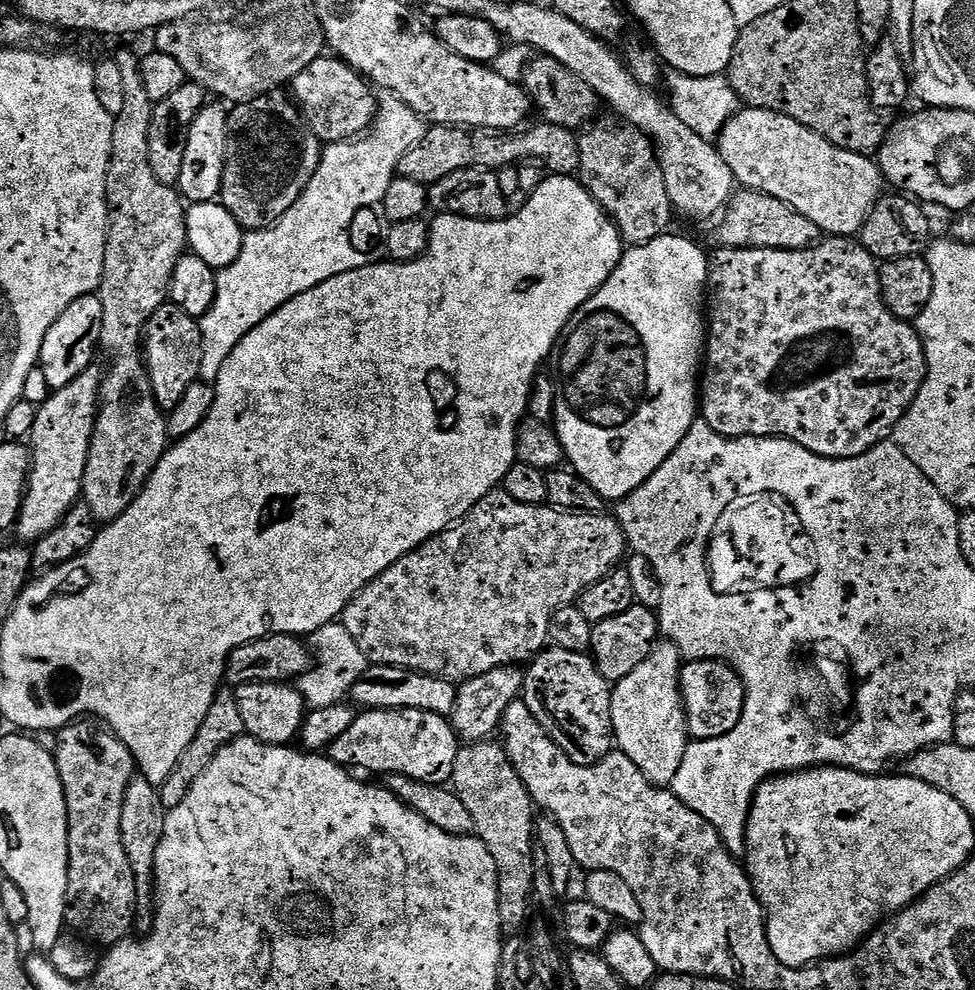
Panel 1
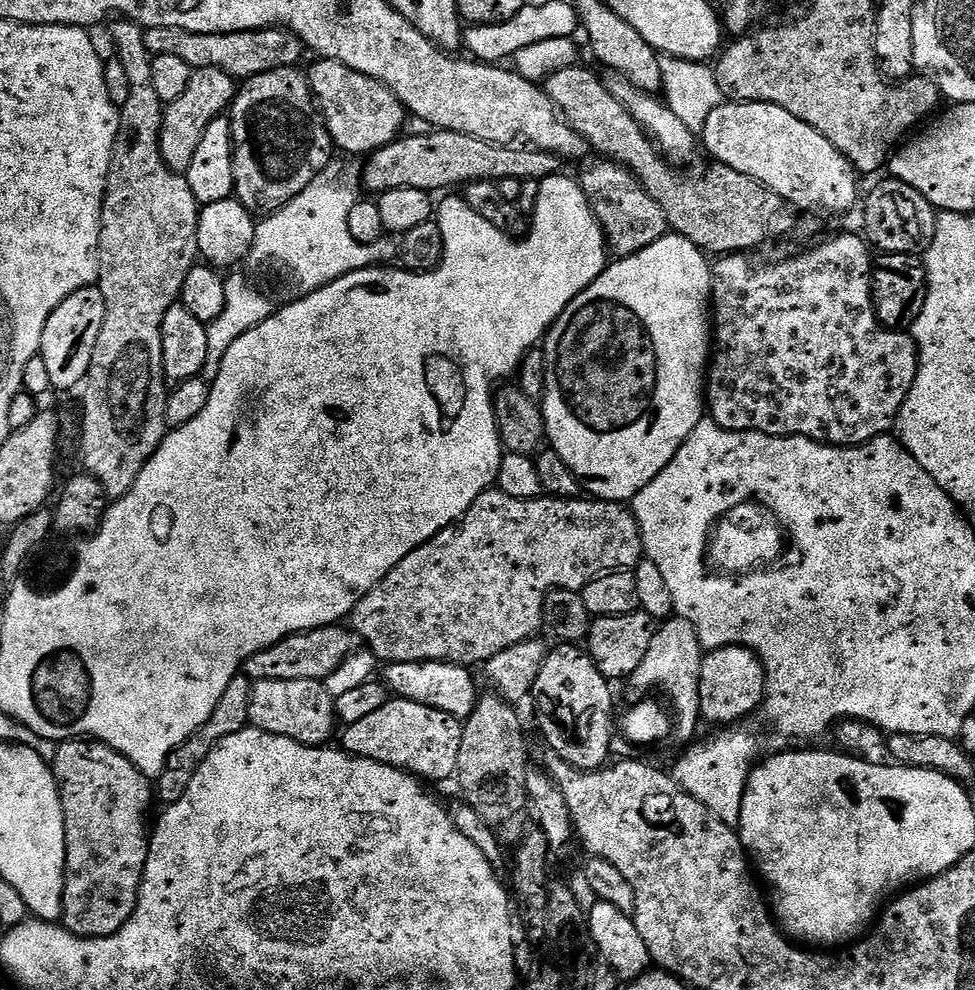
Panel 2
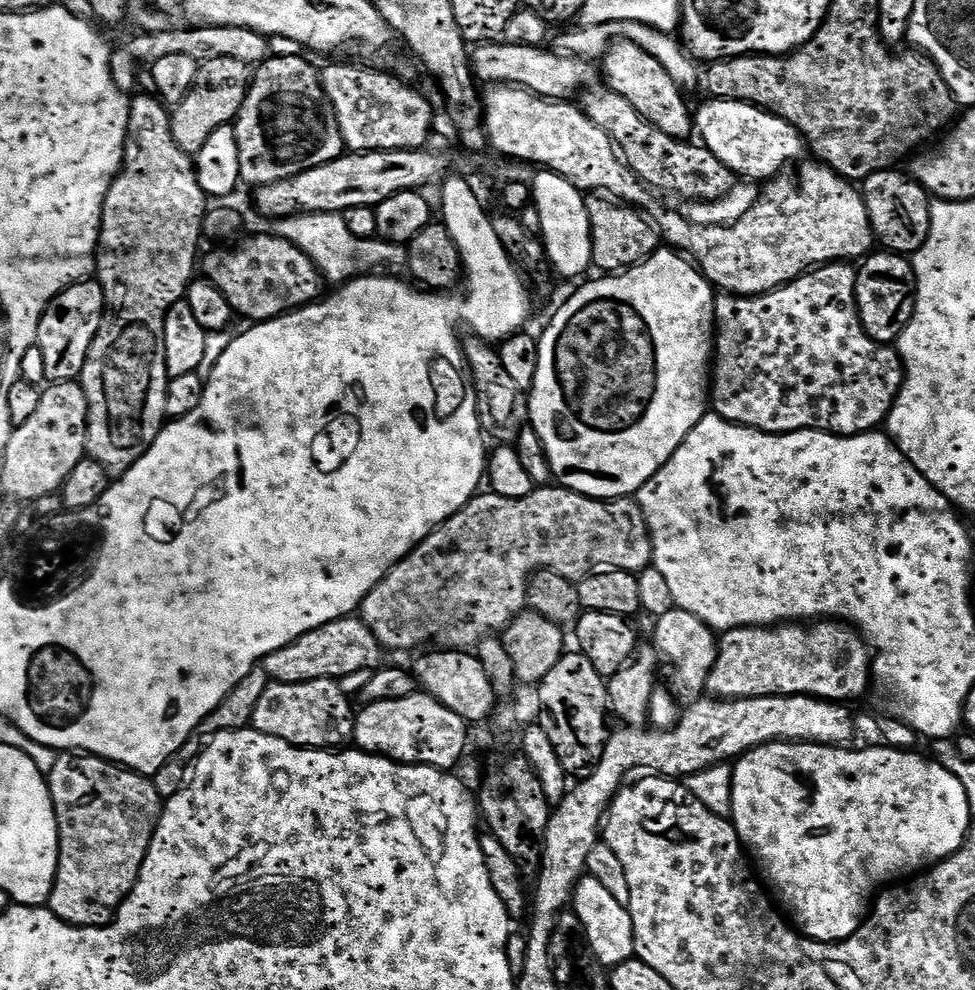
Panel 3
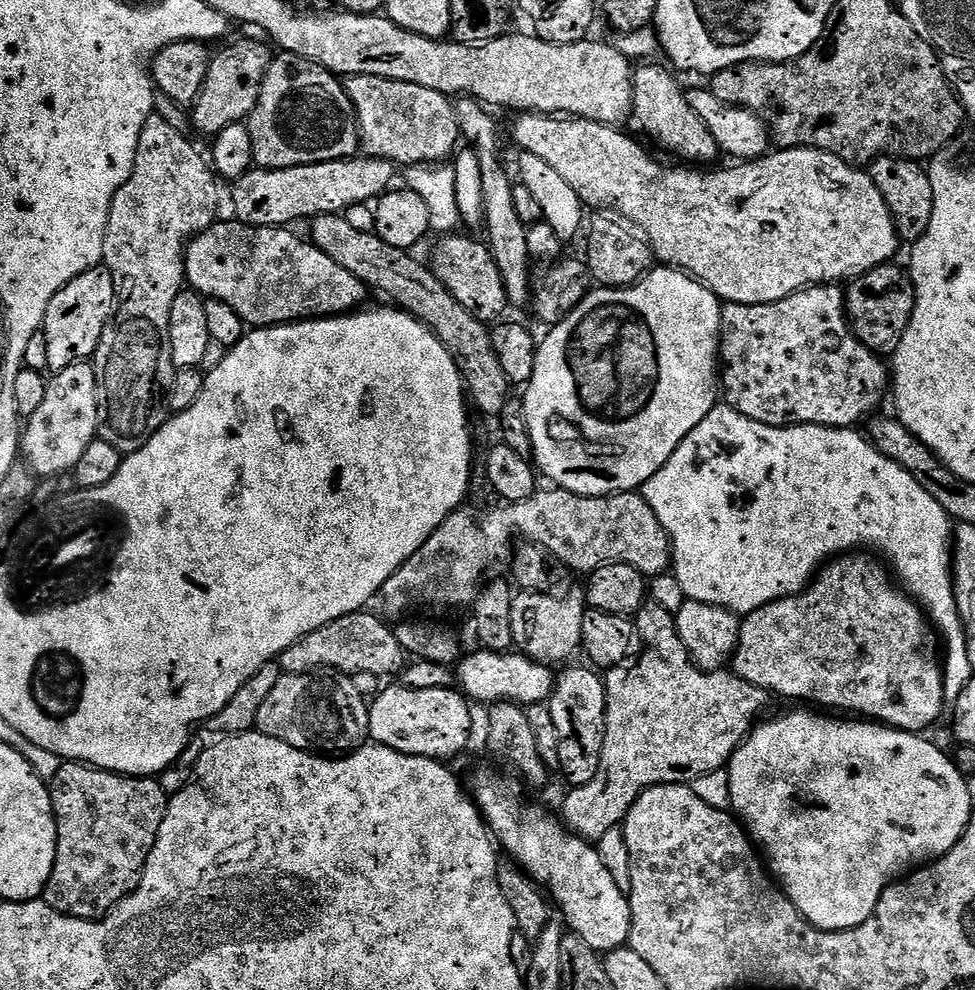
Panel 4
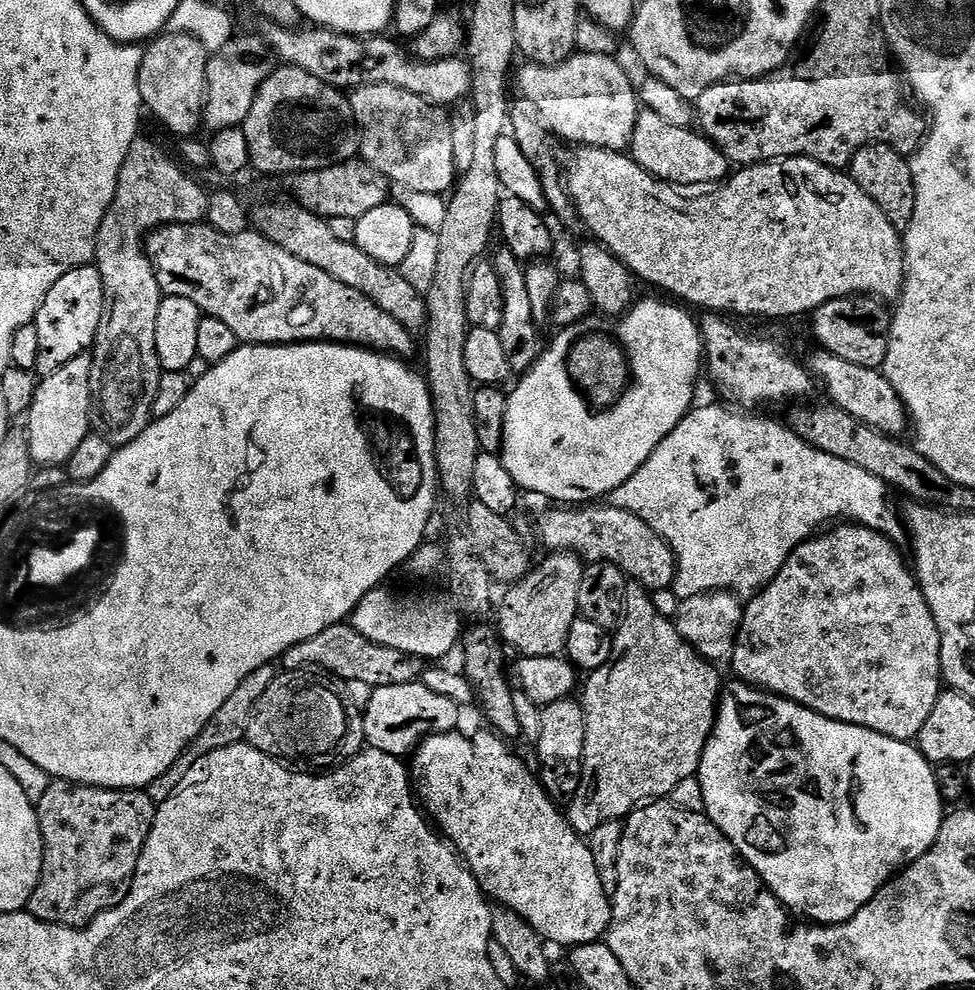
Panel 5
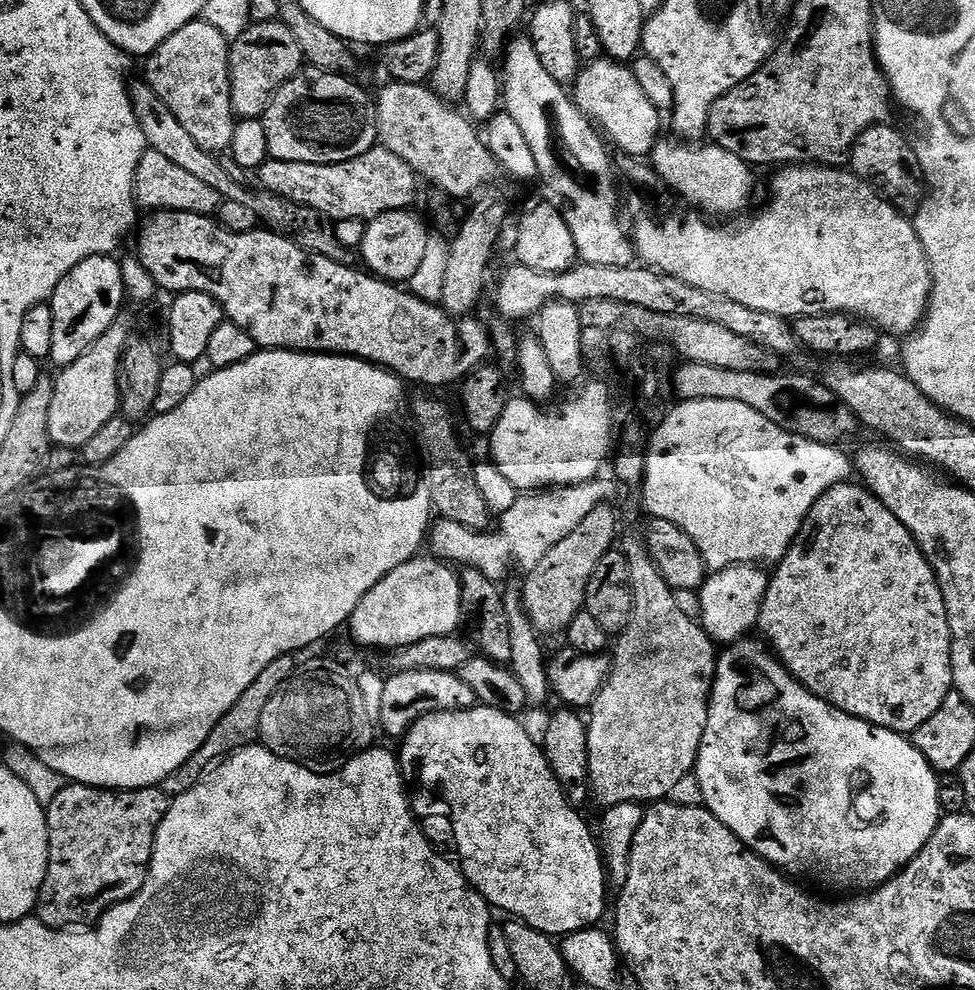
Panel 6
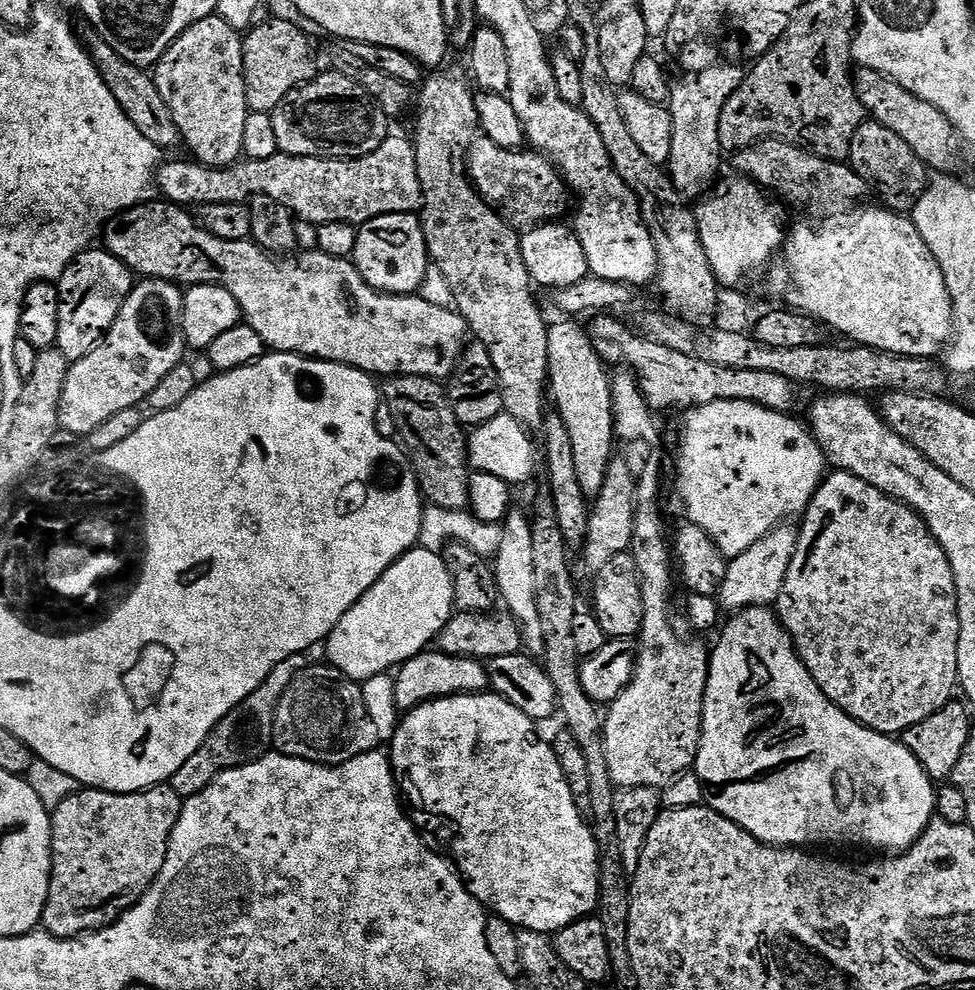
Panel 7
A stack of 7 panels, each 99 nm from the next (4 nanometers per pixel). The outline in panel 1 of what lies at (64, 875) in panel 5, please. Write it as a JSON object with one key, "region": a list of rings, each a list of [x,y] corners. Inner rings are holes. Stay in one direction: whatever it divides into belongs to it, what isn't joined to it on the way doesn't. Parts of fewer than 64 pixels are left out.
{"region":[[[81,718],[68,724],[56,733],[55,758],[58,766],[58,774],[62,778],[62,790],[66,798],[66,810],[68,811],[68,881],[66,882],[66,914],[64,923],[77,937],[85,941],[93,940],[96,944],[111,946],[119,940],[129,939],[136,923],[136,883],[134,882],[134,870],[130,870],[130,858],[126,858],[126,846],[122,846],[122,798],[126,798],[126,786],[130,786],[132,777],[137,775],[136,759],[130,754],[128,747],[117,738],[107,727],[101,726],[95,719]]]}

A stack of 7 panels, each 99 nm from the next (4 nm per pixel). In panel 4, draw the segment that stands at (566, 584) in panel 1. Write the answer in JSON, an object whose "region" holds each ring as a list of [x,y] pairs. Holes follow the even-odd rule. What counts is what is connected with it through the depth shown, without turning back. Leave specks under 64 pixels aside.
{"region":[[[552,486],[549,489],[549,492],[537,490],[530,498],[513,500],[500,506],[504,508],[492,508],[489,512],[482,513],[480,520],[464,512],[465,510],[453,512],[451,516],[445,518],[442,526],[434,530],[434,534],[430,534],[430,538],[426,538],[420,549],[384,583],[382,600],[384,596],[385,610],[392,616],[404,618],[408,616],[407,612],[416,612],[419,608],[465,607],[467,609],[472,606],[485,579],[484,571],[494,567],[504,555],[504,559],[509,555],[508,543],[512,540],[512,532],[516,536],[524,536],[520,538],[525,541],[540,544],[546,550],[550,550],[550,554],[560,559],[565,568],[573,573],[587,574],[602,567],[603,564],[634,566],[634,570],[638,570],[646,578],[660,576],[669,571],[670,566],[662,566],[662,556],[666,547],[662,544],[670,542],[662,542],[656,536],[658,530],[663,530],[663,527],[639,491],[613,492],[610,496],[579,496],[564,488]]]}

